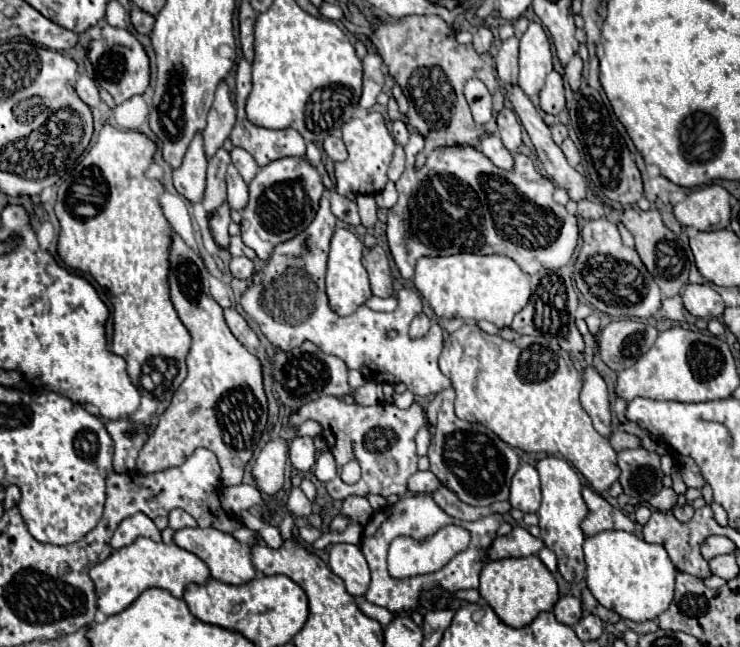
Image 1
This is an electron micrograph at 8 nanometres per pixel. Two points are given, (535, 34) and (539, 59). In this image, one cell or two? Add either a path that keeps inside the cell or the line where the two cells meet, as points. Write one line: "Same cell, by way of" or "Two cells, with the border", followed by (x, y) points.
Same cell, by way of (539, 47)

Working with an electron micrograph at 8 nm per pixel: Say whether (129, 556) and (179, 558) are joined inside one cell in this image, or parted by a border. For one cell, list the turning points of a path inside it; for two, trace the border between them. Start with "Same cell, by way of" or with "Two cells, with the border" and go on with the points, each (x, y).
Same cell, by way of (145, 555)

